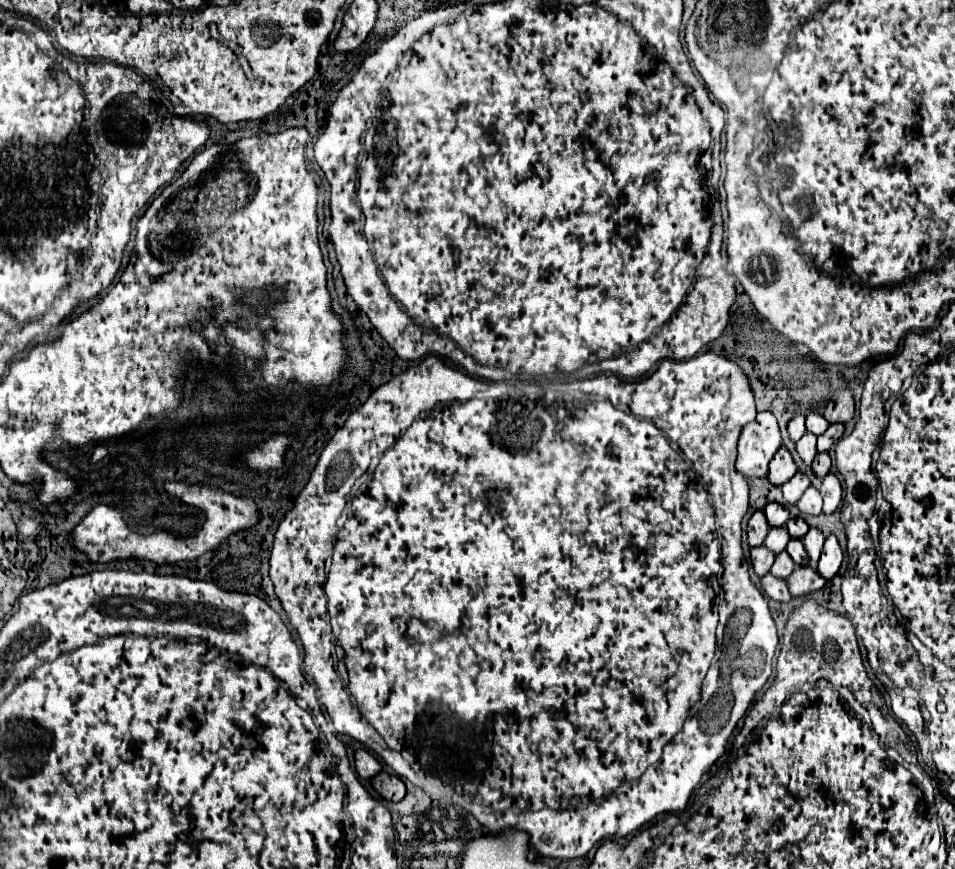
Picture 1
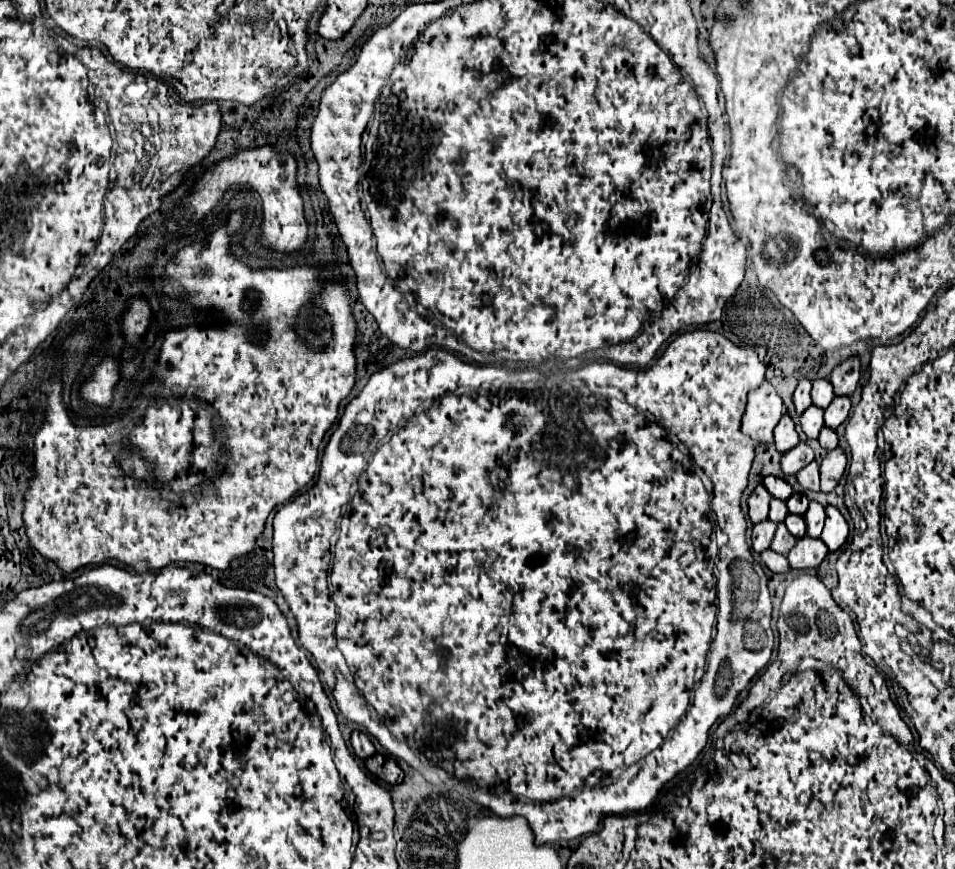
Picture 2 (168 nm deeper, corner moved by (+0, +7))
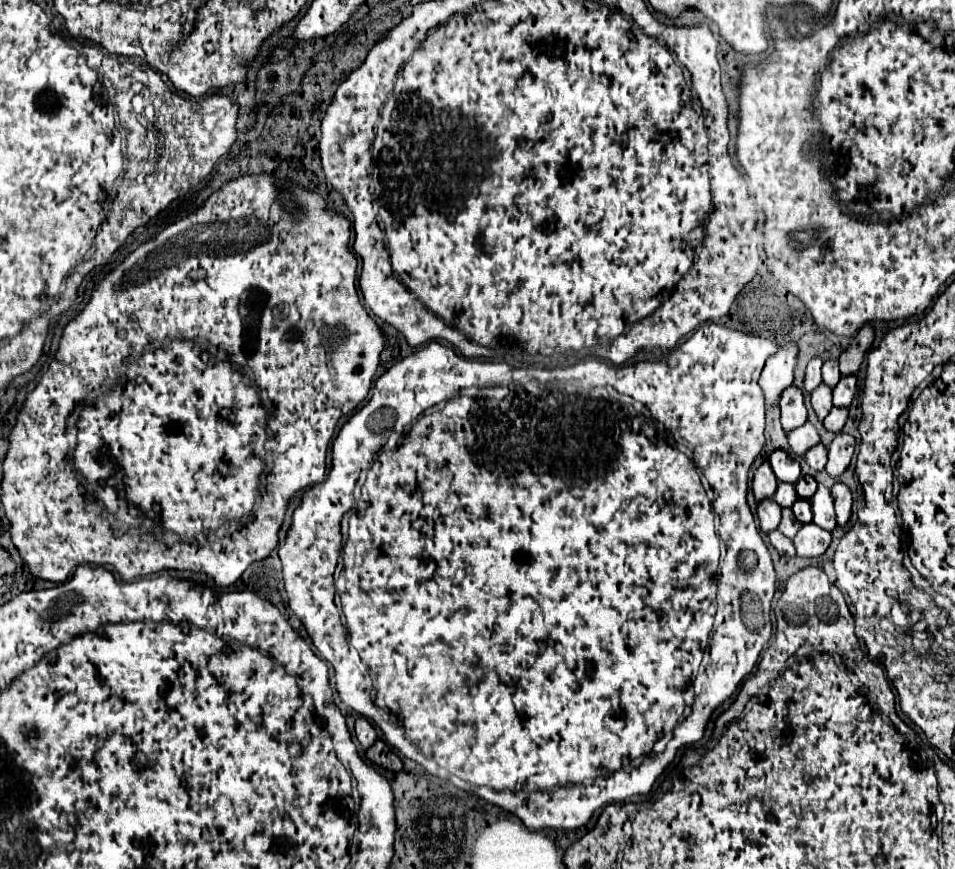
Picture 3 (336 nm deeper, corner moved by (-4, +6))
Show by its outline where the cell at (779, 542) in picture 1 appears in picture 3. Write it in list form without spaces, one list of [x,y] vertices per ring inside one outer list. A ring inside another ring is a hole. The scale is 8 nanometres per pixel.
[[[778,484],[778,490],[774,494],[774,500],[780,504],[780,508],[790,508],[798,500],[794,486],[790,486],[790,484],[786,484],[786,486]]]

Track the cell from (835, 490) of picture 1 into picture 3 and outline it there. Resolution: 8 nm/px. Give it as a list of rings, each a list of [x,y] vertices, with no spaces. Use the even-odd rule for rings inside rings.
[[[836,434],[836,438],[832,440],[830,448],[828,448],[828,464],[826,464],[826,472],[832,478],[840,478],[844,474],[844,470],[848,468],[852,456],[854,456],[854,438],[850,434]]]

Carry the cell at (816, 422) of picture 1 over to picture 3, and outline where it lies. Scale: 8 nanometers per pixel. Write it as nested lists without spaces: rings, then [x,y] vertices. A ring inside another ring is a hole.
[[[828,360],[822,366],[822,382],[830,388],[834,388],[840,380],[840,370],[838,370],[838,362],[836,360]]]

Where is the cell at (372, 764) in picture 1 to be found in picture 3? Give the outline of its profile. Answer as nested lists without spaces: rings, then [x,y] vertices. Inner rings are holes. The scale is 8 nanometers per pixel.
[[[358,718],[356,720],[356,738],[360,742],[360,746],[364,750],[368,750],[376,740],[378,740],[378,734],[374,730],[374,726],[366,720],[366,718]]]

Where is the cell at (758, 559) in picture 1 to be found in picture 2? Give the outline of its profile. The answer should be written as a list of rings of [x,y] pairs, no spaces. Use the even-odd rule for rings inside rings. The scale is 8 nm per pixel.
[[[770,519],[754,525],[754,529],[752,529],[752,547],[754,547],[756,553],[762,553],[764,549],[770,547],[774,531],[776,531],[776,525]]]

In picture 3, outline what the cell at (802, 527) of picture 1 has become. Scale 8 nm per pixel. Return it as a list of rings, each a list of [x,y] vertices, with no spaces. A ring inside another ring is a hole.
[[[804,476],[804,478],[800,478],[798,482],[796,482],[796,494],[798,494],[798,498],[800,500],[810,500],[812,496],[814,496],[814,492],[816,492],[816,480],[812,478],[812,476]]]

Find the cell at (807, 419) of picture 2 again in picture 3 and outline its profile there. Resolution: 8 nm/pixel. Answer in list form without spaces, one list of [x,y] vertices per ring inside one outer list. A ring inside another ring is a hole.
[[[820,384],[810,396],[810,404],[812,404],[818,420],[822,422],[832,410],[832,390],[826,388],[826,384]]]

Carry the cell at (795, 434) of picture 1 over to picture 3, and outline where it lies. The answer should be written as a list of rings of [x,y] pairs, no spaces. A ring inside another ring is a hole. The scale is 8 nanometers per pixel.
[[[812,358],[808,362],[808,368],[806,368],[806,378],[804,378],[804,390],[810,394],[812,390],[816,390],[820,386],[820,368],[822,368],[822,360],[820,358]]]

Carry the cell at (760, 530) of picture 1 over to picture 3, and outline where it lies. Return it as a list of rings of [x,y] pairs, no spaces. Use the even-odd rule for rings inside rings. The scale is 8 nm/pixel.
[[[764,462],[756,474],[754,474],[754,480],[752,480],[752,490],[754,490],[754,498],[756,502],[762,502],[766,498],[772,498],[774,492],[776,492],[776,486],[778,486],[778,480],[774,478],[774,472],[770,470],[770,464]]]

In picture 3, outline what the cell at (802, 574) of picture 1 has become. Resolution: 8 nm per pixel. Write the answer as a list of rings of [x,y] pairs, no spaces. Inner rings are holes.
[[[810,522],[798,530],[798,534],[792,542],[794,542],[796,554],[800,558],[818,558],[830,546],[830,532],[822,530],[820,526],[814,526]]]

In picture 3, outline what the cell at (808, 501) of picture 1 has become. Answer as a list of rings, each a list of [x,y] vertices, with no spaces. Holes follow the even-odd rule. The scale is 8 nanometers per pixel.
[[[822,444],[814,446],[814,450],[808,450],[808,452],[804,454],[804,460],[806,460],[806,464],[808,464],[812,470],[822,472],[824,466],[826,466],[826,448],[824,448]]]

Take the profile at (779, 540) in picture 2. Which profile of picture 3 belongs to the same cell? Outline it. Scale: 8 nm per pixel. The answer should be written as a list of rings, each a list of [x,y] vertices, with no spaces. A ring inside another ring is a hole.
[[[782,510],[782,522],[778,526],[778,530],[786,536],[786,538],[794,538],[794,534],[800,530],[800,522],[794,518],[792,510]]]

